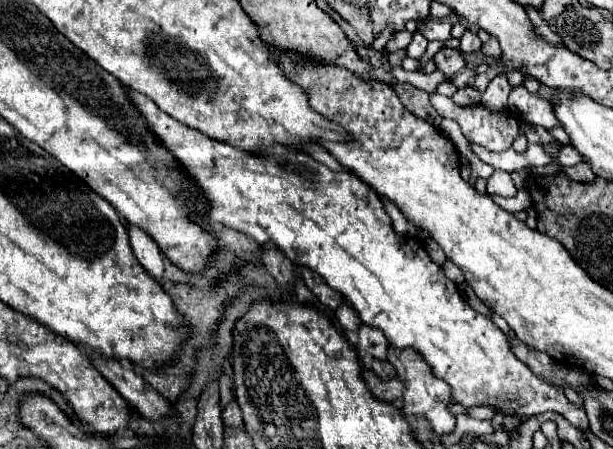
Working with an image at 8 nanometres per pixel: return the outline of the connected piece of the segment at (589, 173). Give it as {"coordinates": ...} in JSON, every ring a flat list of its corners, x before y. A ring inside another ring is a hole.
{"coordinates":[[581,163,573,166,573,168,561,168,563,174,567,174,569,178,578,182,590,183,595,179,592,169,587,163]]}

